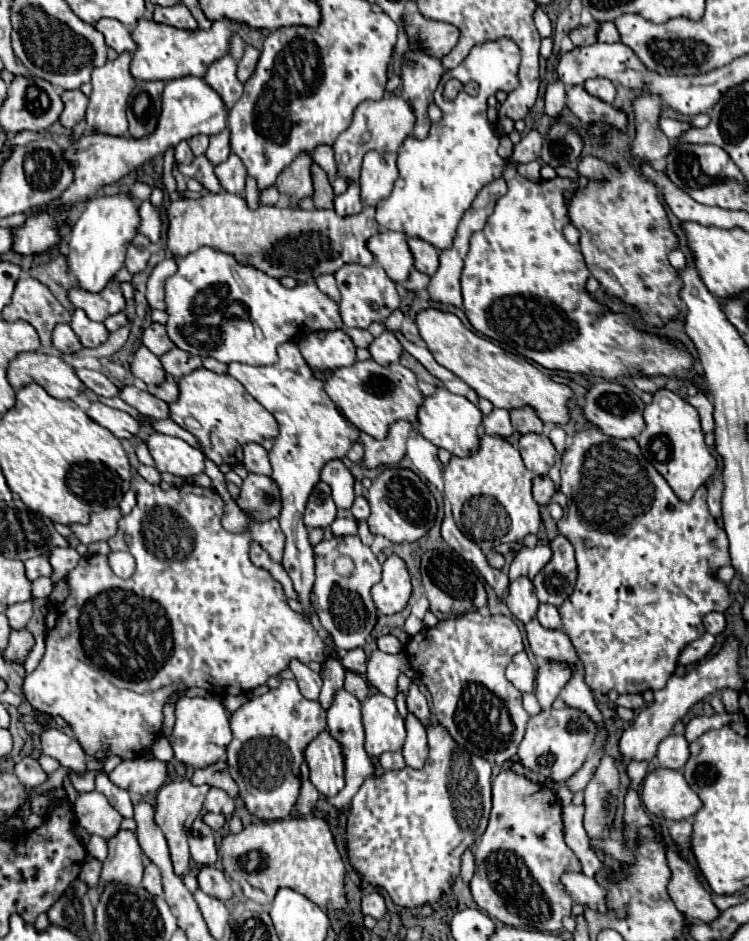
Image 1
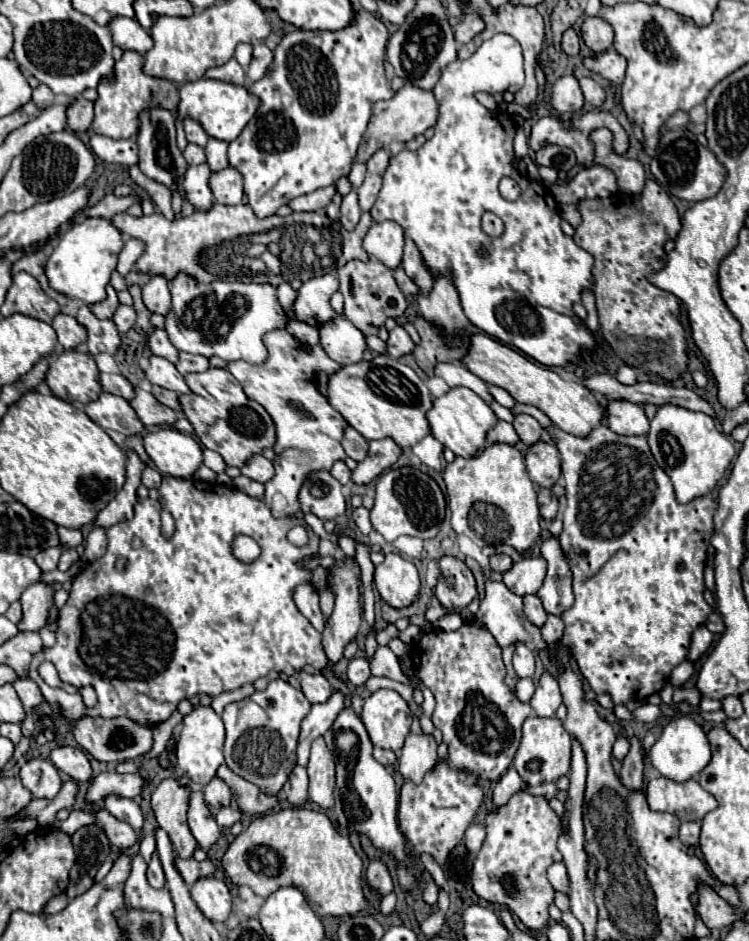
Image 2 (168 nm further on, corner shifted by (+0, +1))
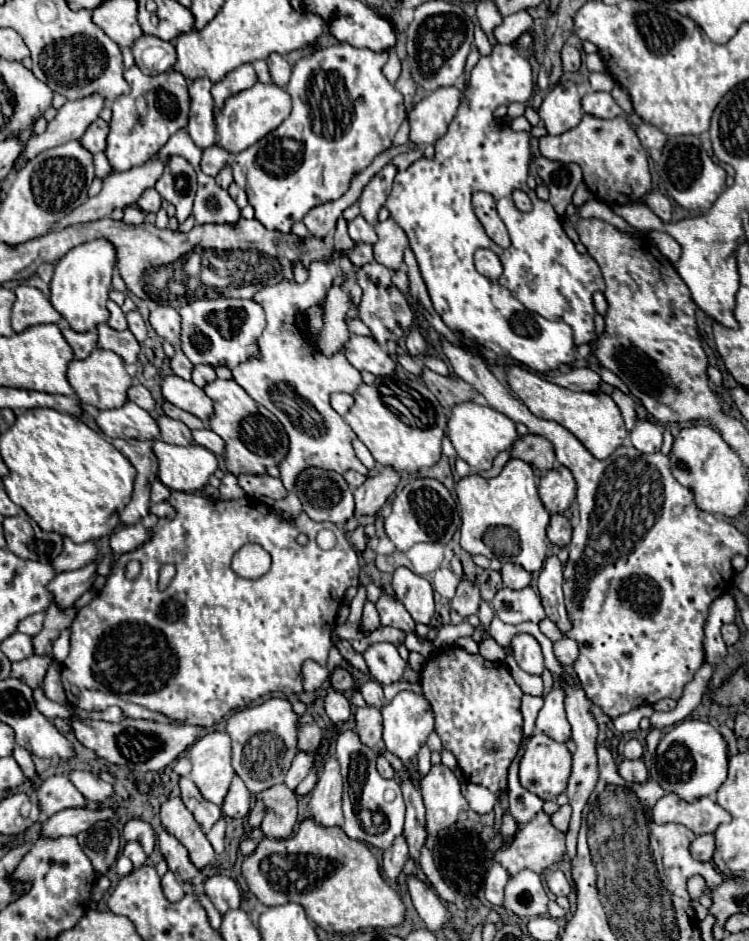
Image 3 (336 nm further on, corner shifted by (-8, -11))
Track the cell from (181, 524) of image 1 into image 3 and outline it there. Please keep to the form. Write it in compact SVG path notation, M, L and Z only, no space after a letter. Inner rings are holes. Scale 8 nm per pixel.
M172 491L170 497L168 497L168 503L174 507L174 517L162 517L158 519L156 527L152 529L152 537L142 543L136 551L130 551L130 553L122 553L118 557L118 561L112 565L112 573L108 575L106 579L106 585L104 589L86 605L78 611L78 617L74 617L72 621L72 635L70 635L70 653L68 657L64 659L64 665L62 665L62 685L64 685L64 691L66 691L66 697L68 697L68 703L76 709L82 709L82 711L104 711L106 707L110 705L118 705L120 697L134 703L140 699L138 705L142 707L148 707L150 711L156 711L161 713L172 721L180 721L180 723L188 723L188 725L202 725L202 727L212 727L214 723L218 723L222 717L226 717L230 711L234 709L242 709L246 707L248 703L268 695L268 693L284 693L284 695L298 695L302 693L302 665L312 659L316 661L318 665L326 665L328 661L328 653L332 649L332 641L328 643L328 637L332 635L334 631L334 619L336 619L336 611L340 607L340 603L344 601L344 593L348 587L358 587L358 571L360 571L360 565L358 565L358 555L356 551L352 549L352 545L348 543L346 535L342 529L338 529L334 523L316 523L312 521L308 515L300 515L294 525L290 525L288 521L284 521L276 511L272 511L268 505L264 505L262 501L258 499L252 499L252 497L242 497L242 499L236 499L236 501L222 501L222 499L206 499L198 493L182 493L182 491ZM324 527L330 527L330 531L336 533L336 547L332 547L330 551L324 551L318 547L316 543L316 535L320 529ZM300 533L306 533L308 535L308 543L306 545L298 545L296 537ZM246 543L258 543L262 545L270 555L272 555L272 567L270 571L252 581L252 579L242 579L238 577L232 569L230 569L230 561L232 561L232 555ZM128 561L140 561L142 565L142 571L138 575L136 581L128 581L124 577L124 567ZM164 563L174 563L176 565L176 575L170 583L170 587L166 591L158 591L156 583L158 583L158 571Z

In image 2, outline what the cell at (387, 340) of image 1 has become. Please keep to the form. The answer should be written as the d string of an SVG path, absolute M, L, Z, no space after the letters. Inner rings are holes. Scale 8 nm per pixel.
M398 325L396 329L390 331L390 339L388 339L388 355L392 355L394 359L412 353L412 339L406 333L406 329L402 325Z

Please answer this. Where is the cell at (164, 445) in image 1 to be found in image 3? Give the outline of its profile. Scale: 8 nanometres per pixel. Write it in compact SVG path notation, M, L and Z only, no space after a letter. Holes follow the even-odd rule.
M154 441L152 449L158 459L158 479L172 491L202 491L210 475L218 469L216 455L194 443L178 447Z

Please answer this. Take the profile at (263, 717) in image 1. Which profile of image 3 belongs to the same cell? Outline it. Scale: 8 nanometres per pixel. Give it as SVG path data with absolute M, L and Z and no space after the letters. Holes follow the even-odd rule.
M272 697L260 705L246 707L228 719L226 731L232 739L232 767L252 793L284 783L286 769L290 769L298 751L298 719L292 703L284 697Z

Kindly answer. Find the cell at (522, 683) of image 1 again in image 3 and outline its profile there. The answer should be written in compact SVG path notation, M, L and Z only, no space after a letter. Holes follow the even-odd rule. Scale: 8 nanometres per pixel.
M528 633L516 635L512 639L512 651L514 651L514 659L522 671L526 671L528 675L542 675L544 657L542 657L538 641L532 635L528 635Z

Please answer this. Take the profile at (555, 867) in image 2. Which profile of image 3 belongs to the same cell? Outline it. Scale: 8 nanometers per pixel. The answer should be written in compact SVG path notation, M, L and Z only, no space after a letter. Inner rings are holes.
M552 869L552 871L546 873L546 885L556 897L558 895L566 895L566 897L570 895L570 883L560 869Z

